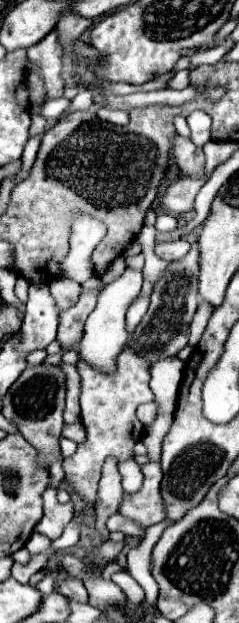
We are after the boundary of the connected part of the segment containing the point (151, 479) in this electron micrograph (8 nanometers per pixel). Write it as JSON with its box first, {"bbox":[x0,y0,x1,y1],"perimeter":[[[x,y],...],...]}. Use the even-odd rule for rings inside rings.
{"bbox":[118,462,164,526],"perimeter":[[[146,462],[142,466],[142,474],[142,488],[134,496],[124,496],[118,512],[136,524],[150,526],[164,520],[164,502],[160,498],[160,462]]]}

